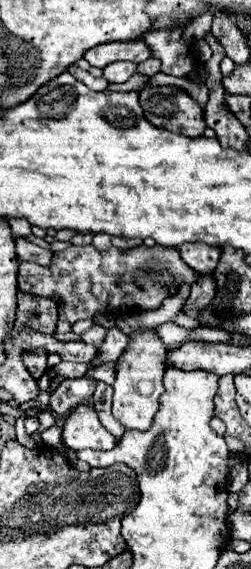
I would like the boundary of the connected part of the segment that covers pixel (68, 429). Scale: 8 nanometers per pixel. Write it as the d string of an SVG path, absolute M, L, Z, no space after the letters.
M78 405L64 419L62 439L66 447L74 451L82 449L112 449L116 445L114 435L100 423L92 405Z

